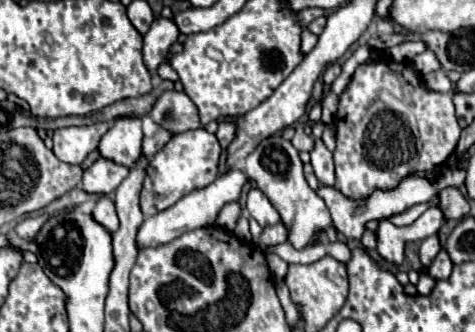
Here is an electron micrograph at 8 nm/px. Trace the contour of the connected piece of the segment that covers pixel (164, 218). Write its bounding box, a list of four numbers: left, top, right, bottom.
[137,170,247,246]

